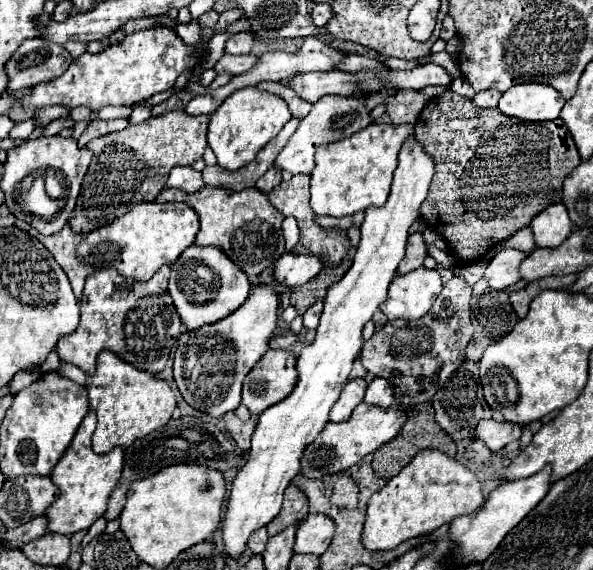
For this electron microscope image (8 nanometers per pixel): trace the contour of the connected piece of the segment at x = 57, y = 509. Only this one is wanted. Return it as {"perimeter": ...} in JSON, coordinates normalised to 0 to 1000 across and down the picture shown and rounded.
{"perimeter":[[[148,721],[138,746],[132,749],[118,784],[94,812],[91,826],[84,830],[88,847],[101,858],[101,872],[74,896],[81,911],[81,932],[101,939],[125,939],[132,932],[152,928],[152,921],[175,904],[175,889],[182,886],[185,861],[196,854],[209,812],[209,795],[202,784],[192,784],[182,798],[162,798],[152,784],[152,767],[162,753],[162,725]]]}

